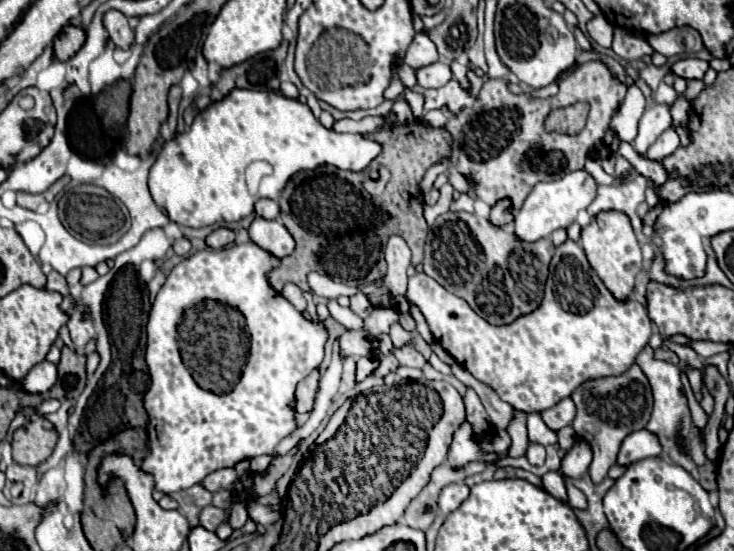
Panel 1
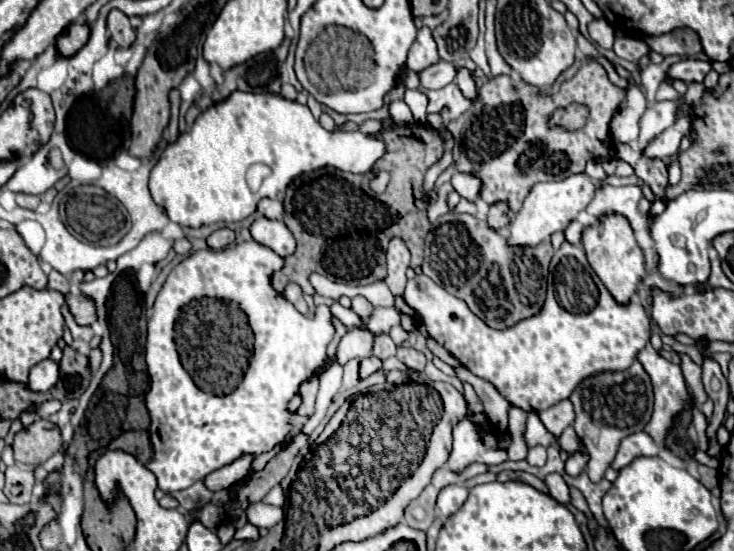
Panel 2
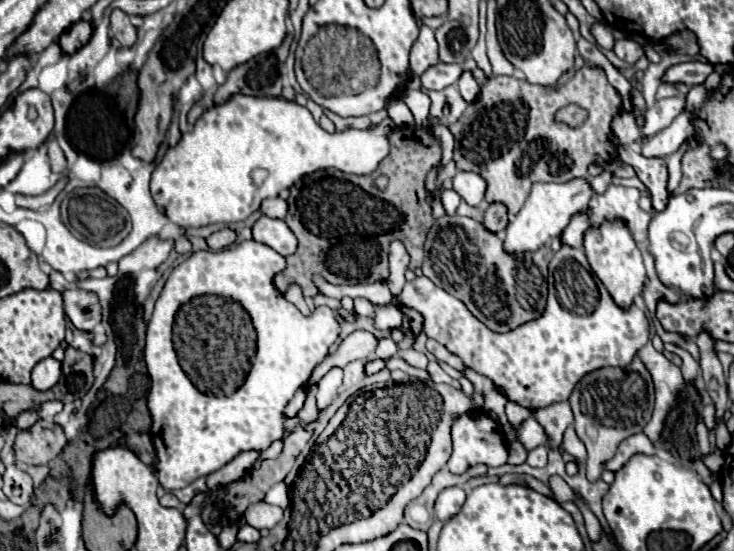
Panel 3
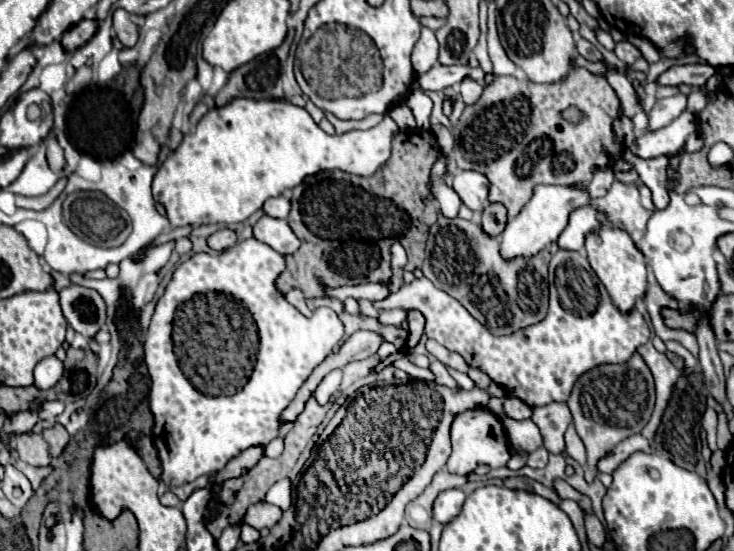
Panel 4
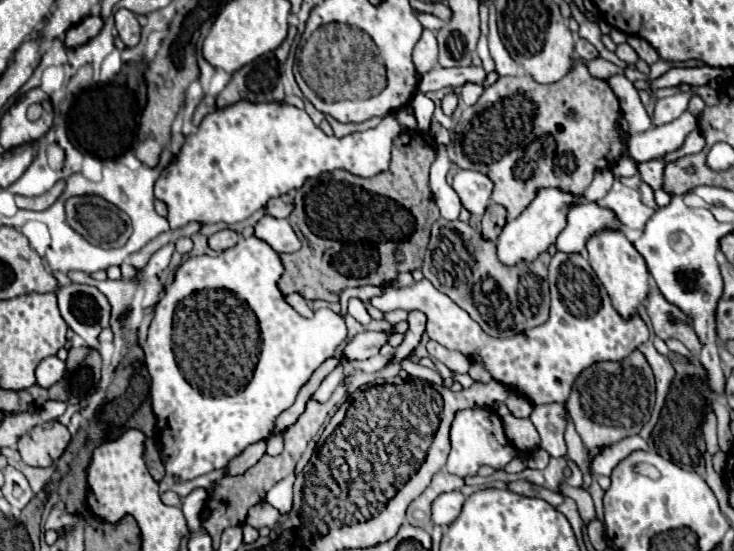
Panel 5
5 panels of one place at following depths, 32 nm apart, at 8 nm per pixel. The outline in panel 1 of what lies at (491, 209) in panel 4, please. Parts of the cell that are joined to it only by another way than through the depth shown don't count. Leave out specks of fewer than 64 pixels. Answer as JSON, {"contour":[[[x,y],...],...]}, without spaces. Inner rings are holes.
{"contour":[[[500,200],[498,204],[492,206],[490,210],[490,222],[496,224],[496,226],[504,226],[512,220],[510,216],[510,200]]]}

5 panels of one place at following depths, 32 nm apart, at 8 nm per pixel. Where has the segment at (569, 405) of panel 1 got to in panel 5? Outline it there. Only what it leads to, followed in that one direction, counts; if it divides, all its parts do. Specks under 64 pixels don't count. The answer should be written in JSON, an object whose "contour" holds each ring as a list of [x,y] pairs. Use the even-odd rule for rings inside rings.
{"contour":[[[546,404],[534,406],[530,420],[540,434],[540,448],[544,448],[552,458],[566,456],[566,442],[564,442],[564,420],[566,408],[564,404]]]}

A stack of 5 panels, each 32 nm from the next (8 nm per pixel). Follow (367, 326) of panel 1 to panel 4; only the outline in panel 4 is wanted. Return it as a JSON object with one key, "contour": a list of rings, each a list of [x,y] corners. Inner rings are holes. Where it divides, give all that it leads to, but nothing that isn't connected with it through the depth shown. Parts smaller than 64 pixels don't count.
{"contour":[[[382,310],[380,312],[380,322],[390,324],[390,326],[400,326],[406,320],[404,310]]]}

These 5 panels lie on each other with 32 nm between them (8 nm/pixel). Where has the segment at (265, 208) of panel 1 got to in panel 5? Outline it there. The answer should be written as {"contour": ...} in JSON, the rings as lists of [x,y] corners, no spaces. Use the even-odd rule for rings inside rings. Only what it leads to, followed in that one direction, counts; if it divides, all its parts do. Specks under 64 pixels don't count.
{"contour":[[[284,194],[284,196],[278,196],[278,198],[272,198],[268,204],[266,204],[266,210],[268,214],[272,214],[274,218],[288,218],[292,214],[292,196],[290,194]]]}

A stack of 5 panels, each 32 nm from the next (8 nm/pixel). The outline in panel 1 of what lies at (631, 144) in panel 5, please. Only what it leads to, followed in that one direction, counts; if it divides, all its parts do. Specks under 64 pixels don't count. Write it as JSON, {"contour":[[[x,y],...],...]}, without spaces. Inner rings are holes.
{"contour":[[[668,128],[668,130],[664,130],[664,132],[656,138],[656,142],[648,148],[646,158],[650,158],[650,160],[664,160],[664,158],[670,156],[672,152],[676,152],[678,146],[680,146],[680,136],[678,136],[678,132],[676,132],[674,128]]]}

